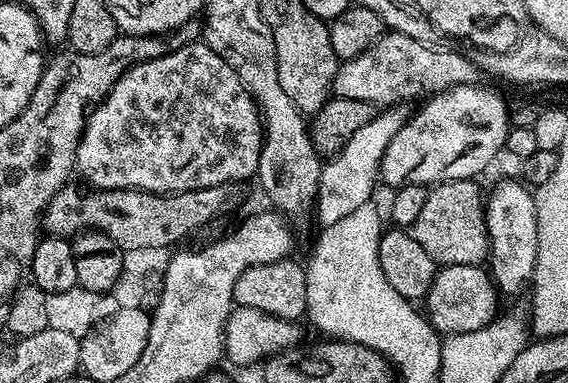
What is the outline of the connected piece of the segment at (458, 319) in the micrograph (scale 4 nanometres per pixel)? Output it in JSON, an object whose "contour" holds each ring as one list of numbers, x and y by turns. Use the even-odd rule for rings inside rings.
{"contour":[[484,265,441,266,429,293,423,299,423,313,442,336,475,332,498,317,497,298,499,299,497,284,493,281,492,273]]}

